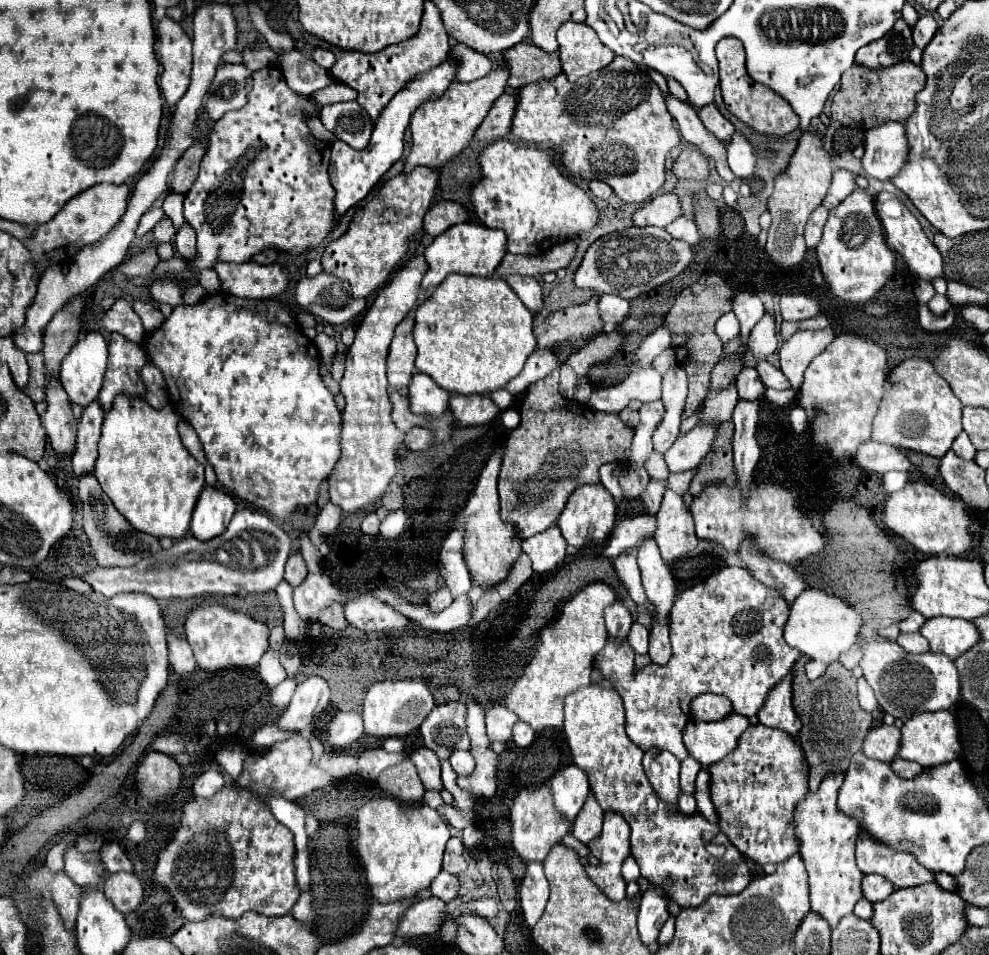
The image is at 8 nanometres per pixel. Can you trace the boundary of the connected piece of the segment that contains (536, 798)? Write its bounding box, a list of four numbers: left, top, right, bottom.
[510,784,572,862]

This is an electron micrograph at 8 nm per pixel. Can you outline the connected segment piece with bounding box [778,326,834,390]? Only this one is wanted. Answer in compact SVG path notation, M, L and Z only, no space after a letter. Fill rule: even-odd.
M828 326L816 332L796 332L790 340L782 344L782 348L778 350L780 370L790 380L794 390L800 388L802 376L812 358L818 356L832 340L834 340L834 328Z

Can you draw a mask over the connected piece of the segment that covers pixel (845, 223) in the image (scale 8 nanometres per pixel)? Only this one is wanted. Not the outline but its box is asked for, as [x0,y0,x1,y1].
[816,188,896,304]

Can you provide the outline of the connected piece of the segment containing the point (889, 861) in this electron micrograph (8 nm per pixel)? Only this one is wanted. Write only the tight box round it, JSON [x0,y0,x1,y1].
[856,834,934,888]

